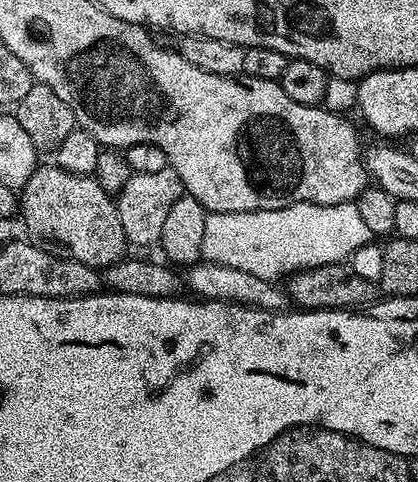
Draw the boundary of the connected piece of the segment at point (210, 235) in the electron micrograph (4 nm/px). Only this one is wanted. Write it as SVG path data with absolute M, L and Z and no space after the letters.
M296 203L283 209L256 211L255 213L210 213L204 223L204 247L202 257L224 267L236 267L240 271L249 271L260 275L260 279L277 282L302 269L320 267L328 263L342 263L347 260L353 249L362 249L372 241L372 235L360 219L357 204L340 203L339 205L313 205Z

